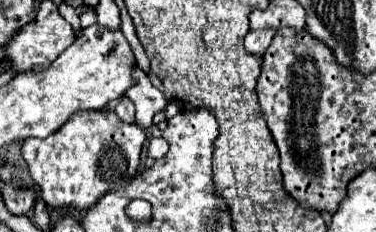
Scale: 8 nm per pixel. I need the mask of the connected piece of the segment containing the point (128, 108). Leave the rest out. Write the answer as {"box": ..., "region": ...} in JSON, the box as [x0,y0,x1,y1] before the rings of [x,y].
{"box":[116,97,135,123],"region":[[[122,97],[121,102],[116,107],[116,113],[123,123],[135,123],[135,107],[127,97]]]}

